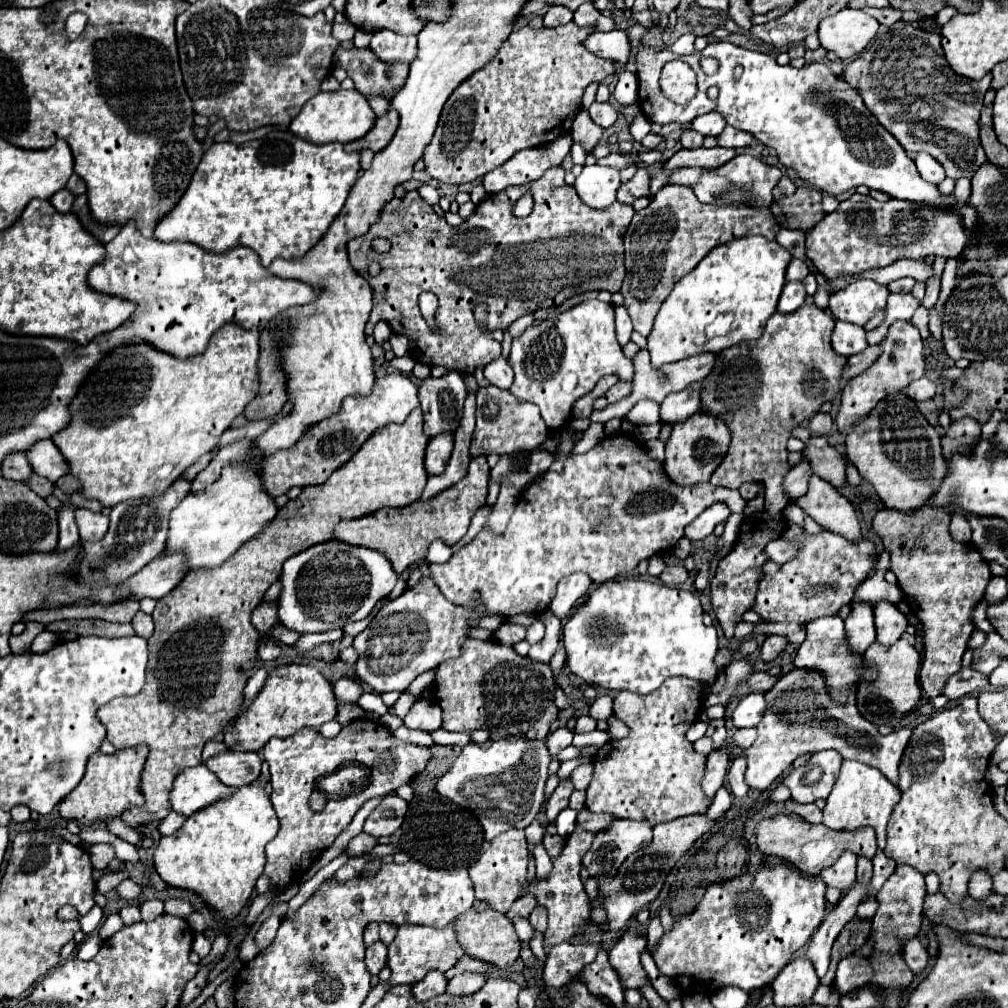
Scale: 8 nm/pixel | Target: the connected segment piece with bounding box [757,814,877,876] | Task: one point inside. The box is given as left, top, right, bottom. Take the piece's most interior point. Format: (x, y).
(811, 847)

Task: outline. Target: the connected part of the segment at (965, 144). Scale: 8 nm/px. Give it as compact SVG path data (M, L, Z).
M905 24L903 28L889 28L879 36L879 42L873 48L843 70L843 76L845 82L861 94L865 106L879 120L879 124L887 128L907 152L925 152L933 156L945 168L947 178L973 178L979 166L987 164L985 150L979 142L979 114L985 92L991 84L991 74L981 80L967 80L955 74L943 56L941 36L935 30L921 30L911 24Z

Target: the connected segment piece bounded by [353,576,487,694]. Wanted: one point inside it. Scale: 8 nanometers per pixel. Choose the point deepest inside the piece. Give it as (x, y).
(414, 633)

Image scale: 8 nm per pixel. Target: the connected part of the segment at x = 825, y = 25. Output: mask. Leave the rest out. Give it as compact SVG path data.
M845 8L819 24L819 40L825 50L835 52L839 58L851 58L863 52L877 30L879 22L873 16L863 10Z

